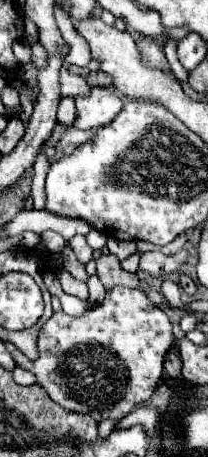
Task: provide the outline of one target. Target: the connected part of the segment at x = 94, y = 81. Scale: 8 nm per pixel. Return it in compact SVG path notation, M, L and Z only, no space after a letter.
M93 71L87 75L87 83L91 87L105 87L105 89L113 89L113 77L105 75L103 71Z

